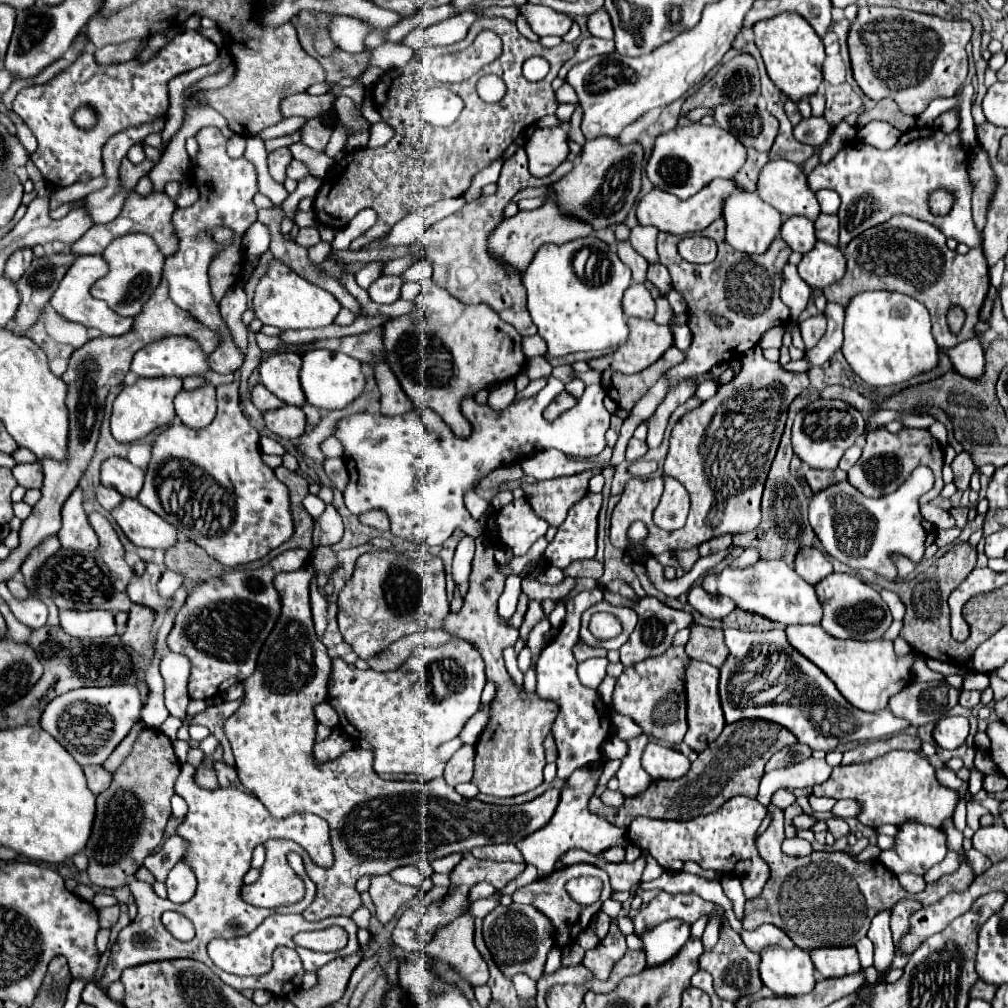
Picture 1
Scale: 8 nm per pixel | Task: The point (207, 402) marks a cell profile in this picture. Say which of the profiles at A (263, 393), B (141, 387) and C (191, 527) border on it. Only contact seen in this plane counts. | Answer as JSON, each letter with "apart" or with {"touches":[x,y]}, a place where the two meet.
{"A":"apart","B":{"touches":[173,405]},"C":{"touches":[207,424]}}

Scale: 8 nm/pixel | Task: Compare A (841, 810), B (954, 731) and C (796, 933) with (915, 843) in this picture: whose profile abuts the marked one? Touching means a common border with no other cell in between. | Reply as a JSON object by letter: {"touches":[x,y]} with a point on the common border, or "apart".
{"A":"apart","B":"apart","C":{"touches":[886,867]}}

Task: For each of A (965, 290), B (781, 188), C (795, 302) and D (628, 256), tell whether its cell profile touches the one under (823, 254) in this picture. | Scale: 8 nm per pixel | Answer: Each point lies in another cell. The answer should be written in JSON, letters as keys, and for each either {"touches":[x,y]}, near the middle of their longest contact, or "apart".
{"A":{"touches":[842,275]},"B":"apart","C":{"touches":[802,278]},"D":"apart"}

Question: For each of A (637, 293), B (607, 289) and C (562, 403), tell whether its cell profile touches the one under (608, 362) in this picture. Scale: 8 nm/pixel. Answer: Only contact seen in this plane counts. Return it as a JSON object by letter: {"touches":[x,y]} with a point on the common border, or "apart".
{"A":{"touches":[640,317]},"B":{"touches":[628,332]},"C":"apart"}

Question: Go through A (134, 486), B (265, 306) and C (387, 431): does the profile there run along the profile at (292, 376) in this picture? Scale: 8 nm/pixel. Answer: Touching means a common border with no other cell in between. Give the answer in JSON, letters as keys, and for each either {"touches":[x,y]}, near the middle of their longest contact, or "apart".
{"A":"apart","B":"apart","C":"apart"}

